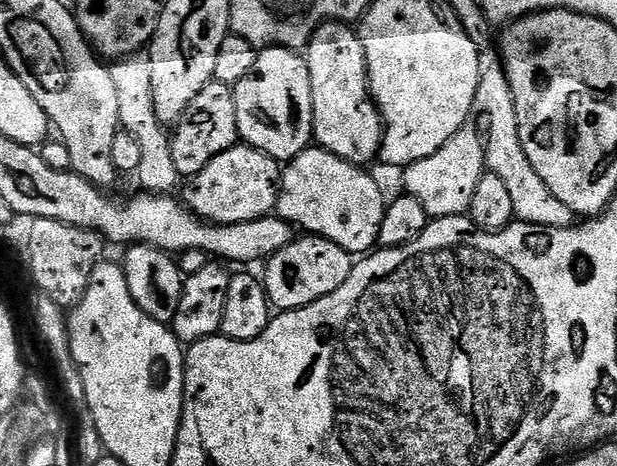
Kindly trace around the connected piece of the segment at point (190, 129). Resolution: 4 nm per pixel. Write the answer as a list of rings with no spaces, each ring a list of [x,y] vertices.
[[[211,81],[196,93],[192,105],[188,105],[177,123],[173,124],[170,135],[172,161],[179,176],[193,177],[208,165],[208,161],[212,161],[212,157],[220,157],[220,153],[232,149],[238,142],[233,90],[228,85]]]

